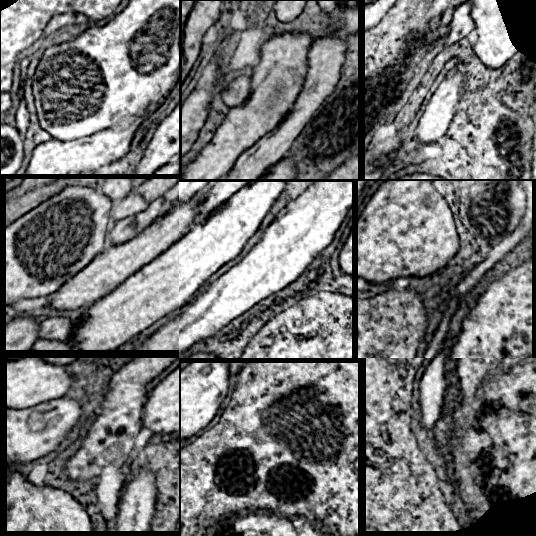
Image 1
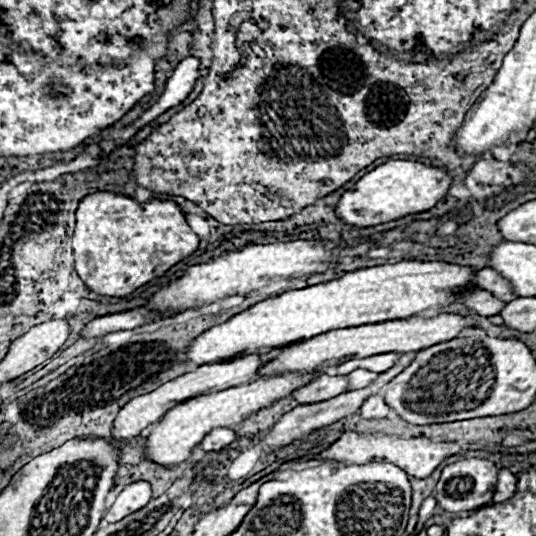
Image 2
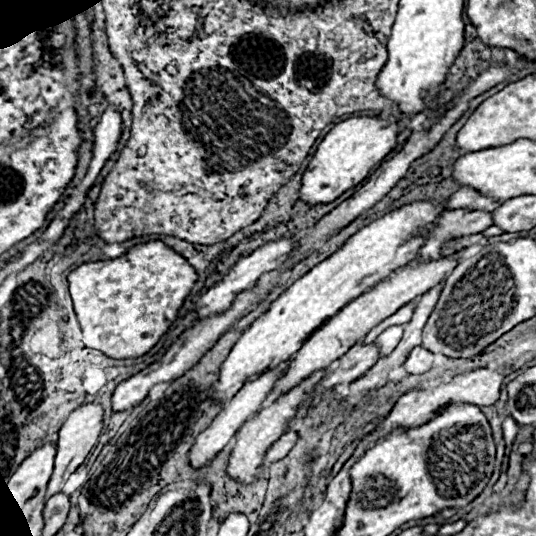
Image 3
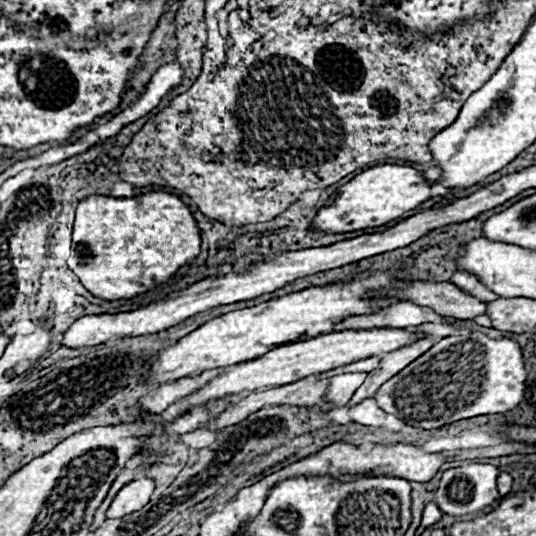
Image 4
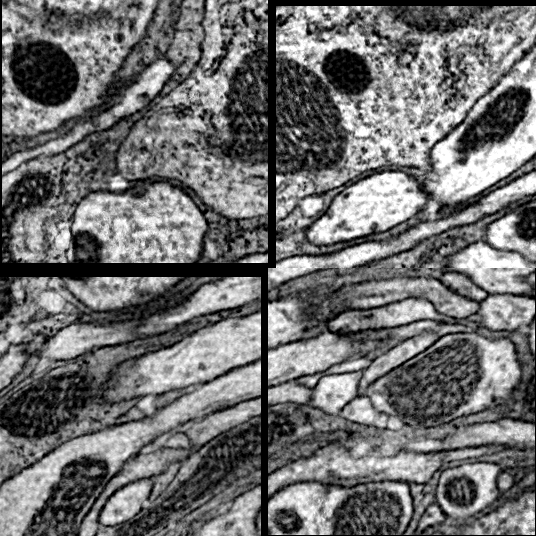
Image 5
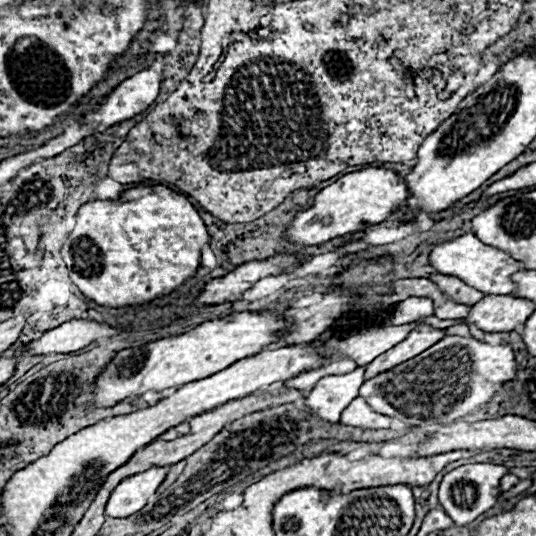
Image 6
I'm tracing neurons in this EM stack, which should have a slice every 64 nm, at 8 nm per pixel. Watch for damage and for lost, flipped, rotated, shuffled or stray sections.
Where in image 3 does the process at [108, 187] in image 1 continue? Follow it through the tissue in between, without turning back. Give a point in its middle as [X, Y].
[420, 359]

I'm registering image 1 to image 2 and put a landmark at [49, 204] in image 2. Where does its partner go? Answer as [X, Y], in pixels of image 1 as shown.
[488, 231]

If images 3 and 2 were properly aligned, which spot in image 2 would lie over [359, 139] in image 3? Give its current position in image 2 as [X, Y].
[402, 185]

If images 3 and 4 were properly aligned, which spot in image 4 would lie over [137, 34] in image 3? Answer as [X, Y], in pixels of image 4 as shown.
[238, 1]

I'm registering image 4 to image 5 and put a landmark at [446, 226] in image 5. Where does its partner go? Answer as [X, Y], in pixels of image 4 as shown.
[439, 220]

